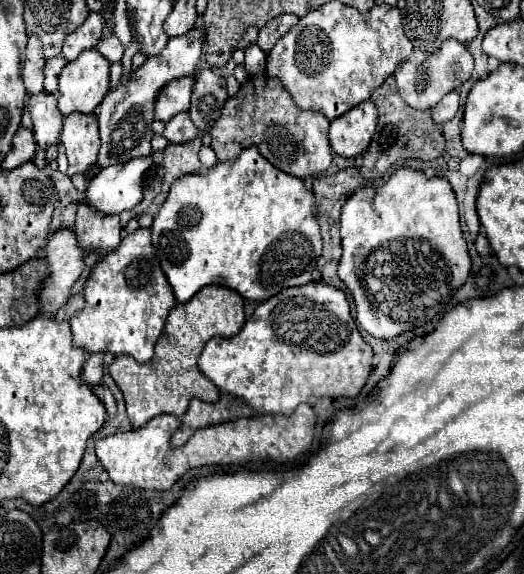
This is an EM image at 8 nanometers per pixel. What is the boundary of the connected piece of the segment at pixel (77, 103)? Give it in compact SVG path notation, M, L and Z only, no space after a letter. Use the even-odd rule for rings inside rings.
M95 48L85 50L83 54L79 54L75 62L69 62L59 76L59 90L57 90L59 92L57 96L59 112L63 116L69 116L73 112L91 114L101 104L107 90L109 90L109 62Z

